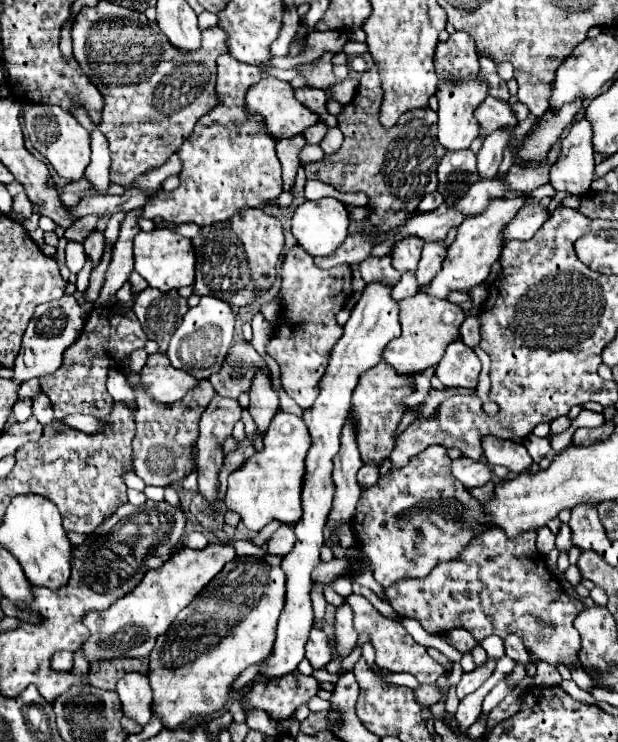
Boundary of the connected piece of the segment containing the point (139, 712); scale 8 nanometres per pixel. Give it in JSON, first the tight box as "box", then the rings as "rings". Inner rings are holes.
{"box":[117,672,153,726],"rings":[[[137,672],[123,676],[123,680],[117,684],[117,694],[121,700],[123,716],[135,720],[139,726],[145,726],[151,720],[153,692],[147,676],[139,676]]]}

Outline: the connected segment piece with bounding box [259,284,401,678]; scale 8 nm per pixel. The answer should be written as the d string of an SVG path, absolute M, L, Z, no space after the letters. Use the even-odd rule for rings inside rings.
M369 284L363 290L361 300L351 312L349 322L343 328L341 340L335 344L331 352L331 364L321 380L319 396L315 398L313 406L305 410L303 420L309 428L309 434L313 438L313 446L307 454L307 474L305 474L305 486L303 486L303 518L295 524L295 536L297 542L293 550L283 558L281 568L287 574L287 598L285 608L279 616L277 624L277 640L273 652L263 660L259 674L265 678L277 678L283 674L289 674L297 670L297 664L305 658L305 644L307 636L313 628L313 606L311 606L311 572L315 564L319 564L319 550L323 546L323 528L327 522L327 516L331 512L333 502L333 480L331 480L331 464L333 456L339 452L339 438L341 428L347 420L347 414L351 410L351 396L357 386L359 376L379 364L379 352L389 344L389 340L397 338L401 334L399 328L399 304L391 298L391 288L383 288L383 284Z

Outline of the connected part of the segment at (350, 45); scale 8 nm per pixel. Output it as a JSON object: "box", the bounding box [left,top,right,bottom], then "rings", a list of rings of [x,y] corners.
{"box":[342,40,369,56],"rings":[[[348,40],[343,46],[342,51],[348,56],[353,56],[368,53],[369,49],[365,42],[361,43]]]}

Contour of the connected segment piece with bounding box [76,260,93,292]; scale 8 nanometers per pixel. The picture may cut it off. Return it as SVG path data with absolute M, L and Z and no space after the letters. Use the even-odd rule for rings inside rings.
M87 260L82 270L77 274L76 286L78 291L82 292L87 288L92 269L93 269L93 261Z

